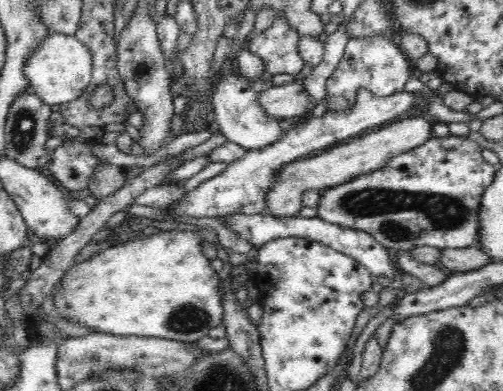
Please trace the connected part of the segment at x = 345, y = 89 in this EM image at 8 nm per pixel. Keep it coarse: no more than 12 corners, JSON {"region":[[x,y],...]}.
{"region":[[397,37],[351,38],[329,77],[327,110],[360,90],[403,91],[410,61]]}

